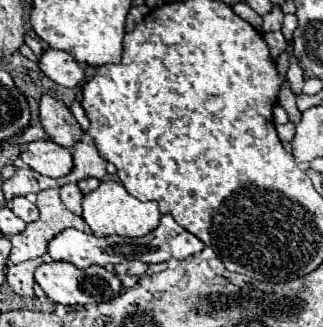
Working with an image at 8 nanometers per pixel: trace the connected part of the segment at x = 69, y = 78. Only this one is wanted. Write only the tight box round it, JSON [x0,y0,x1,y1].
[39,48,85,88]

